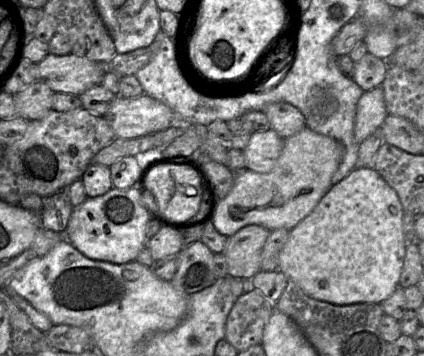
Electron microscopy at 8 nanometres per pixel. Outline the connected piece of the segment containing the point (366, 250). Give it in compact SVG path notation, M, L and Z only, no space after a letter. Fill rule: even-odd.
M356 167L332 185L316 207L290 229L279 255L279 267L311 298L334 305L381 304L399 287L408 243L403 233L404 209L400 199L382 176L370 167Z

